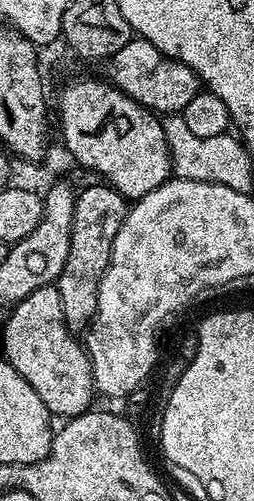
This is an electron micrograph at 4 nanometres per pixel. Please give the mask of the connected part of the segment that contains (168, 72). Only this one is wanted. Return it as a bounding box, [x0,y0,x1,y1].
[106,39,201,115]

